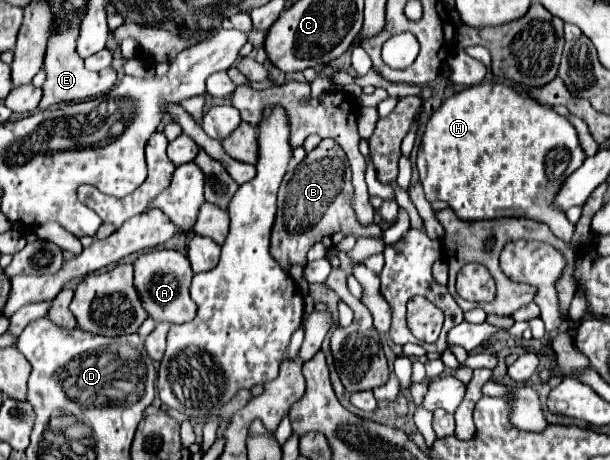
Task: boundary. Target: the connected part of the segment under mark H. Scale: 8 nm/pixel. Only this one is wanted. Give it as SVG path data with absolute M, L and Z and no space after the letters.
M484 82L450 96L430 116L418 150L416 166L420 172L426 200L448 202L450 208L456 212L456 216L462 220L528 216L532 220L540 220L548 224L560 240L570 240L574 234L574 224L570 224L564 218L564 214L552 208L552 196L556 196L560 184L564 184L564 180L582 162L584 162L584 152L578 144L576 130L564 116L530 98L520 96L510 86Z

